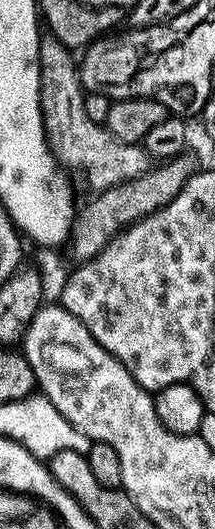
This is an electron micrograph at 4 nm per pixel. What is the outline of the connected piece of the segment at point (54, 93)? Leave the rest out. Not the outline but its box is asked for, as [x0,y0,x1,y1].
[38,32,152,192]

